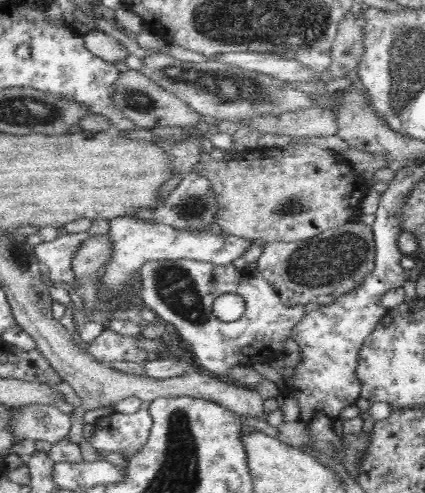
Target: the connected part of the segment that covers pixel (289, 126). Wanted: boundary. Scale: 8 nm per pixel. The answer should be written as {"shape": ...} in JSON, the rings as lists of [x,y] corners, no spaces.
{"shape":[[[312,107],[307,111],[288,111],[278,118],[263,116],[257,118],[250,127],[264,134],[271,133],[274,136],[288,136],[290,138],[339,135],[334,111],[322,107]]]}

